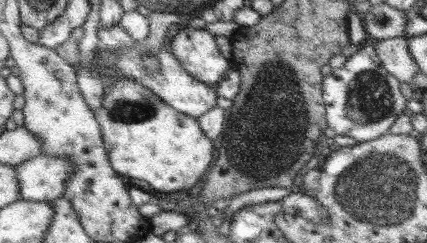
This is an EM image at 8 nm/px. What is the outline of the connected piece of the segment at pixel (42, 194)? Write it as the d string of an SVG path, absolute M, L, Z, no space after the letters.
M42 155L16 164L16 181L20 200L54 201L62 196L66 180L74 172L74 165L64 157Z

